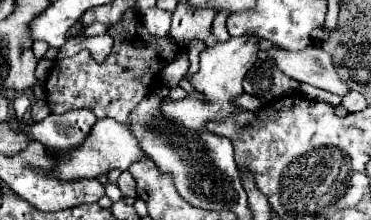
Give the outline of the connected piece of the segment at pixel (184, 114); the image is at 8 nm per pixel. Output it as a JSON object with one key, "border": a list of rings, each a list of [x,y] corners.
{"border":[[[242,35],[242,37],[230,37],[228,41],[218,41],[212,47],[204,47],[200,51],[200,71],[190,79],[190,83],[204,95],[204,99],[198,99],[196,95],[188,95],[182,101],[166,99],[162,103],[164,117],[182,123],[188,129],[204,129],[206,121],[210,119],[224,121],[226,117],[238,113],[240,109],[232,103],[232,99],[244,93],[242,79],[258,59],[258,41],[260,41],[258,35]]]}

